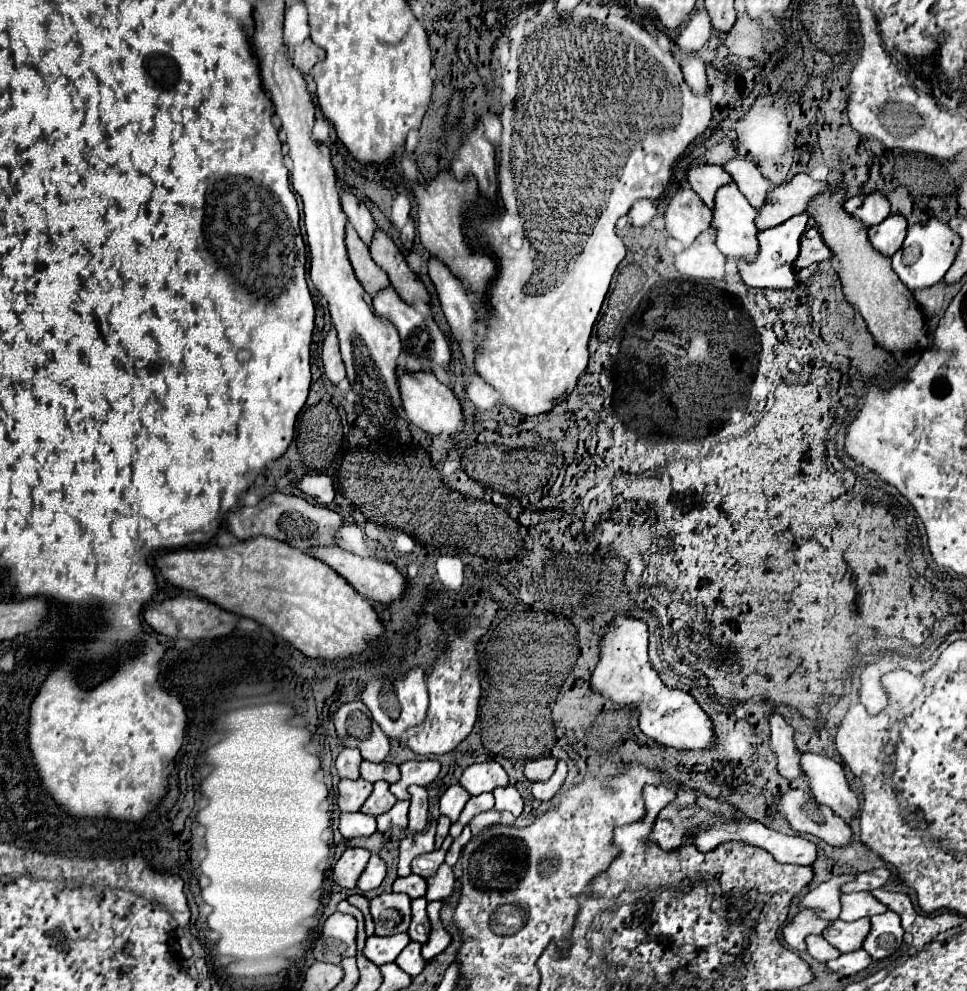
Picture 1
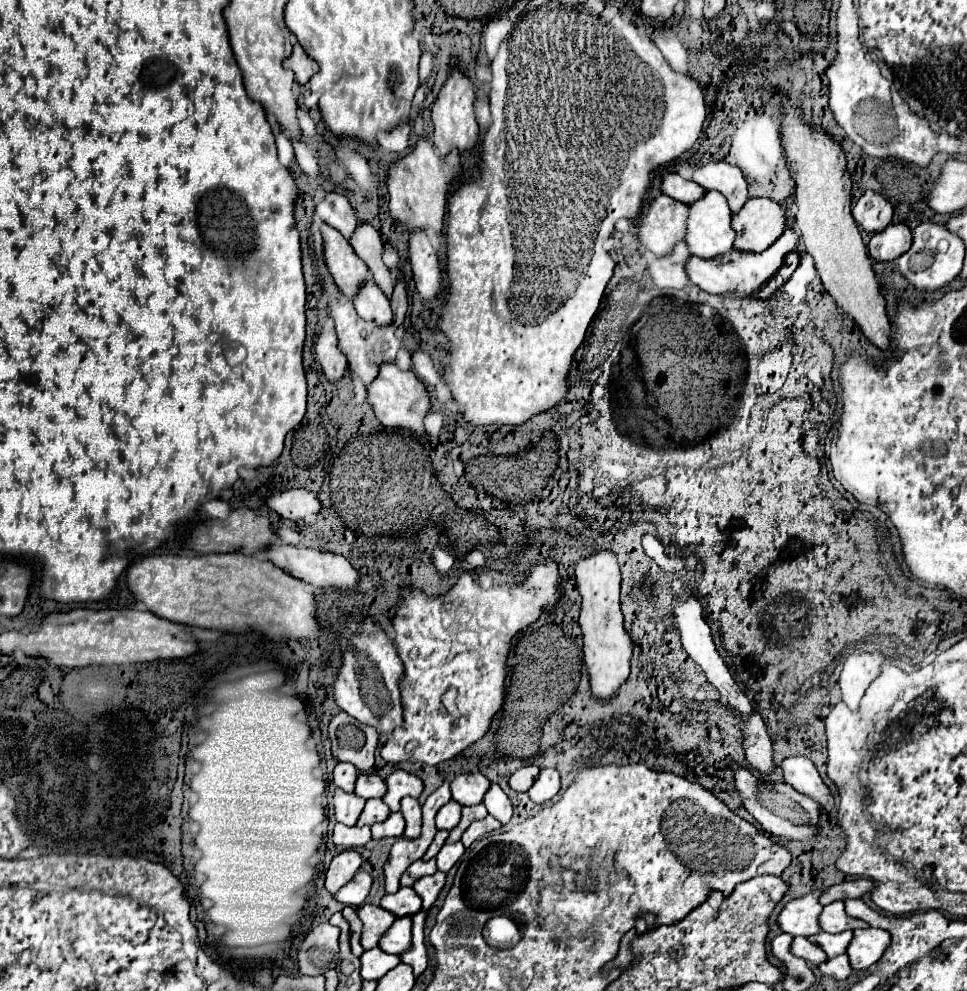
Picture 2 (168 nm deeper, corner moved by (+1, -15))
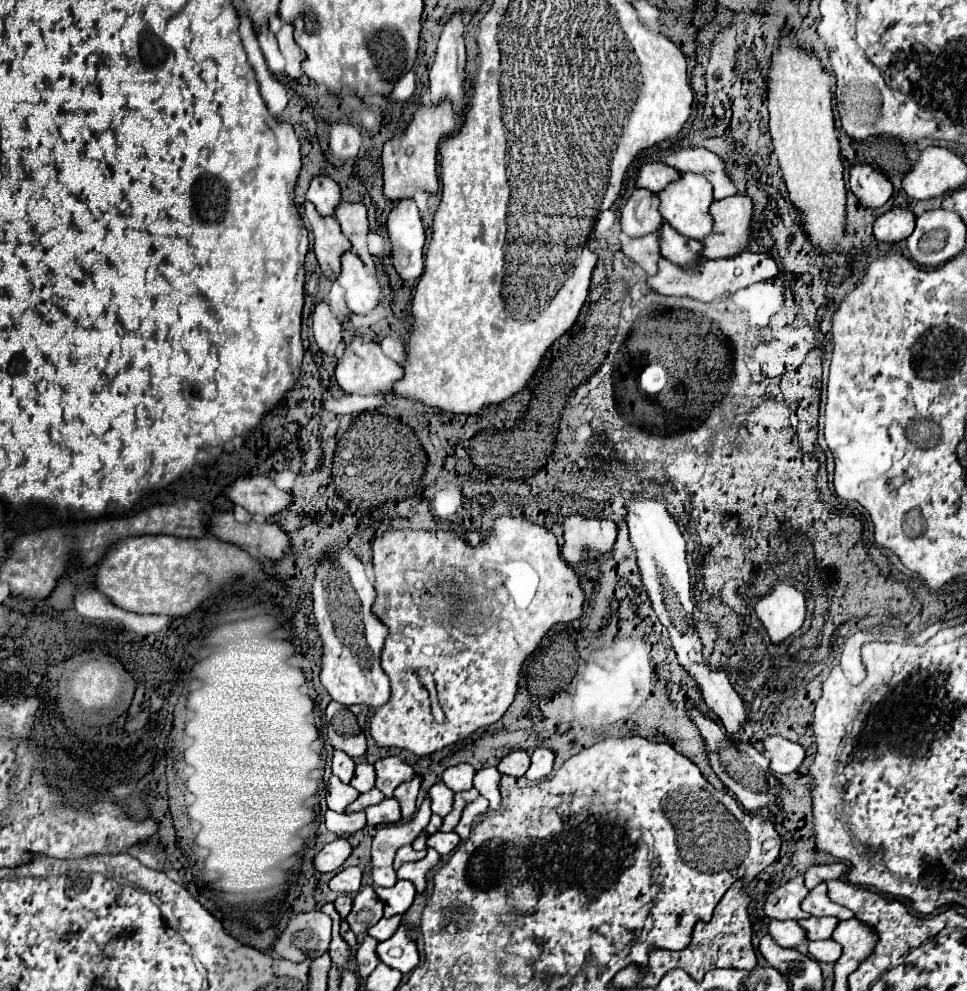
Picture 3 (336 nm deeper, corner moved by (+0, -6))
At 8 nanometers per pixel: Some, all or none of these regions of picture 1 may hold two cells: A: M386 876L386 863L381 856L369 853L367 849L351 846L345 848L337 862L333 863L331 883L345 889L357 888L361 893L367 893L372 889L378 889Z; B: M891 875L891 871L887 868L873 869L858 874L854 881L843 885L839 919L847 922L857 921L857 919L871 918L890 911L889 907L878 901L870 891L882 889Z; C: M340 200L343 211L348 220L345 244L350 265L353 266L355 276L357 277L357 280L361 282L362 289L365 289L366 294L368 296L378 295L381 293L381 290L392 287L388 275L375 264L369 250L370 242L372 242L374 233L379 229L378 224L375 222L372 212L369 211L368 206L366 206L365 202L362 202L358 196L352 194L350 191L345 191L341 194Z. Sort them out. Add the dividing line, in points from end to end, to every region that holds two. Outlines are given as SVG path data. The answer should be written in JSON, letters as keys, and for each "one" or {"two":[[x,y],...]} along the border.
{"A":{"two":[[372,854],[368,858],[362,873],[357,878],[356,887]]},"B":{"two":[[869,892],[853,891],[842,894]]},"C":{"two":[[348,224],[357,235],[368,246]]}}

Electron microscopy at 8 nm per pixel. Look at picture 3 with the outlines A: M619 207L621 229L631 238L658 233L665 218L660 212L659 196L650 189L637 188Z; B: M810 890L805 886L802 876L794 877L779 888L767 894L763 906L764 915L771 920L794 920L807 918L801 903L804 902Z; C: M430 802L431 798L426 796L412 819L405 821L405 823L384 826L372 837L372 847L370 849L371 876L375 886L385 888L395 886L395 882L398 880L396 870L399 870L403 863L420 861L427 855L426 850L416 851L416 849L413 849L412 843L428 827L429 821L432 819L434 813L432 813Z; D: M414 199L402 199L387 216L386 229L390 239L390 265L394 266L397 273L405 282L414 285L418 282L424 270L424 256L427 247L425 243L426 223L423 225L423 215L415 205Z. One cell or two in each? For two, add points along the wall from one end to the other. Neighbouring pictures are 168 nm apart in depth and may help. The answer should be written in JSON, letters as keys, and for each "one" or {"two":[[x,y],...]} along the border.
{"A":"one","B":"one","C":{"two":[[411,844],[403,845],[394,854],[392,865],[395,870]]},"D":"one"}

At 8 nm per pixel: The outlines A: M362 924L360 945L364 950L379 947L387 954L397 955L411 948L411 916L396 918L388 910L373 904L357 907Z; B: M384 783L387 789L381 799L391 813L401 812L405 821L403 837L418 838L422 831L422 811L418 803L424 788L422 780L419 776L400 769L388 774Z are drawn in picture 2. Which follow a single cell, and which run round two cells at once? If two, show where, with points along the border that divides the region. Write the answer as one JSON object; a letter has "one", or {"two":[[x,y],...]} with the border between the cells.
{"A":{"two":[[397,919],[378,939],[379,946]]},"B":{"two":[[417,799],[405,796],[399,802],[399,811]]}}

